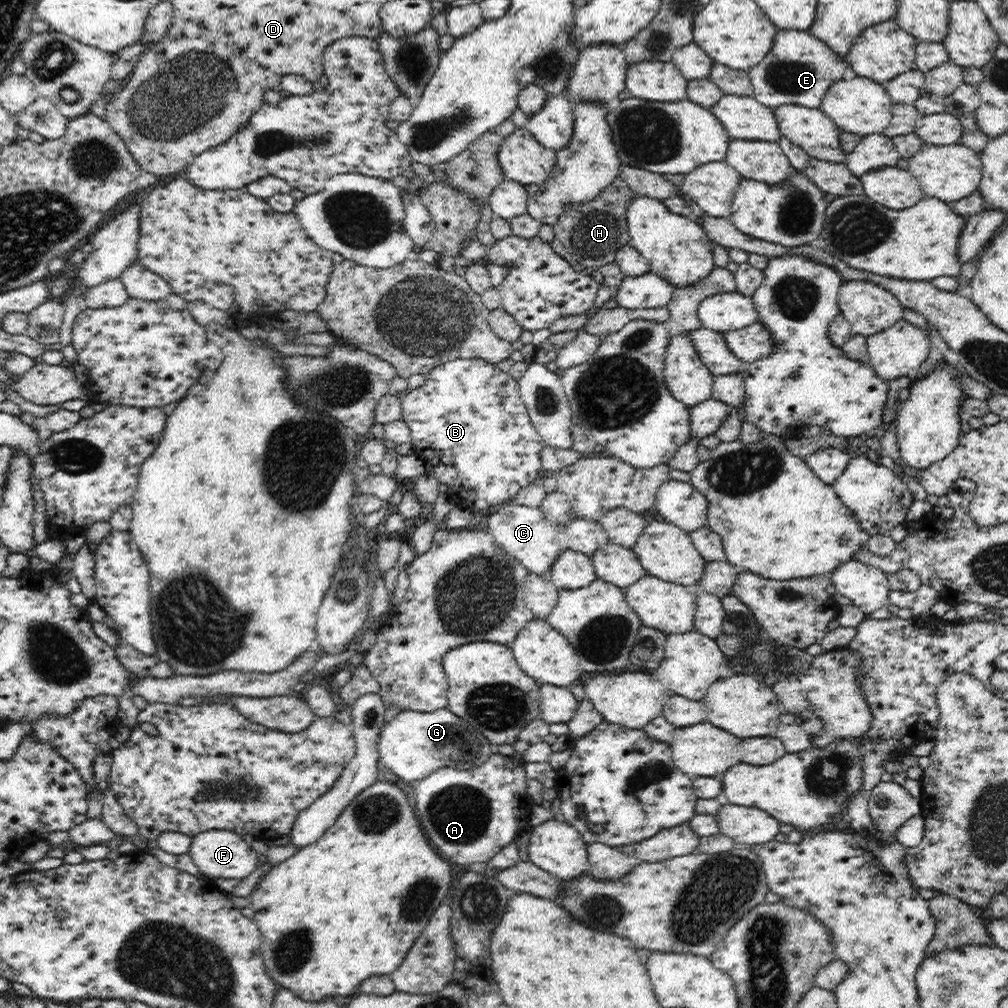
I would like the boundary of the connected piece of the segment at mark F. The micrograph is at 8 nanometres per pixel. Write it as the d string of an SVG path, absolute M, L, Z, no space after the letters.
M206 830L195 835L190 835L192 842L188 854L197 866L201 876L210 880L216 878L236 878L240 881L252 874L258 864L258 853L242 839L242 835L231 830Z

